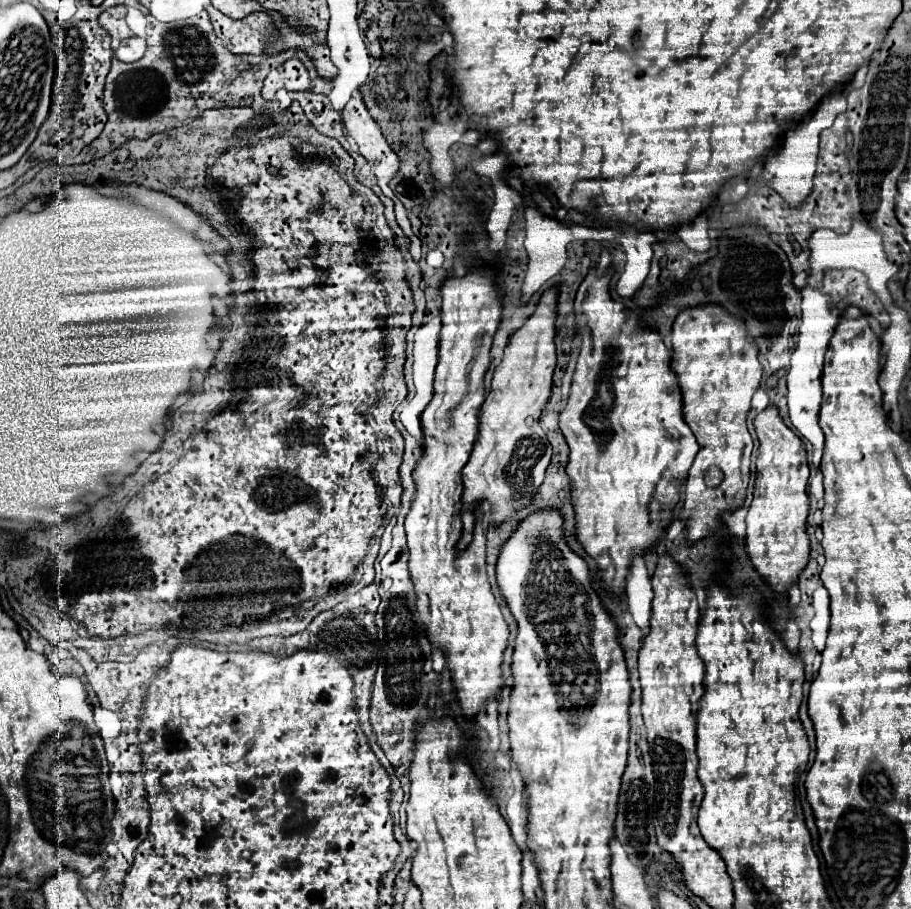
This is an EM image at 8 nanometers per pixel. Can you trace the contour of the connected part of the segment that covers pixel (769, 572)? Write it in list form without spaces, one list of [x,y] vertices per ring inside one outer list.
[[[777,405],[763,409],[753,423],[759,439],[759,457],[753,503],[747,513],[747,551],[755,569],[775,591],[783,593],[793,581],[797,581],[809,561],[809,537],[805,533],[809,513],[807,451],[795,431],[785,425]]]

